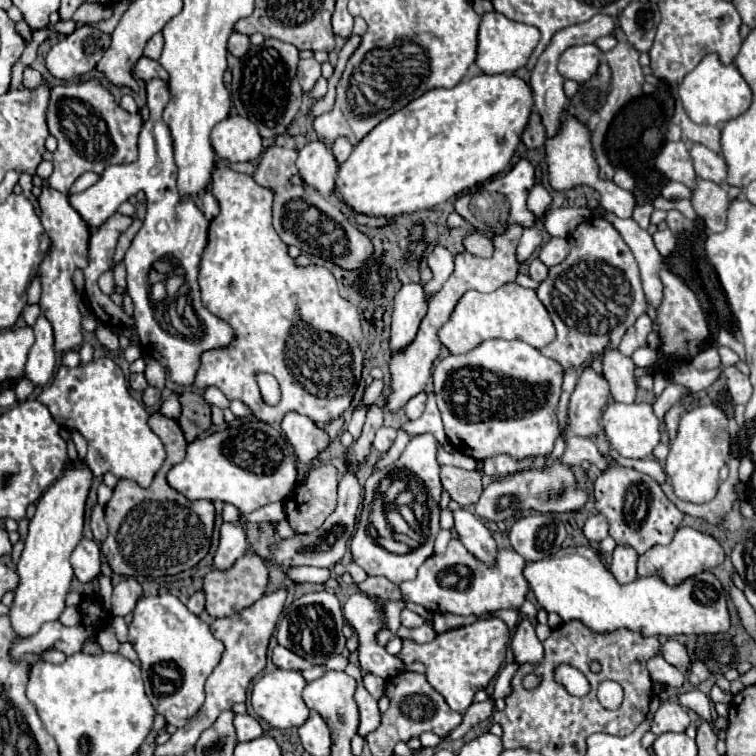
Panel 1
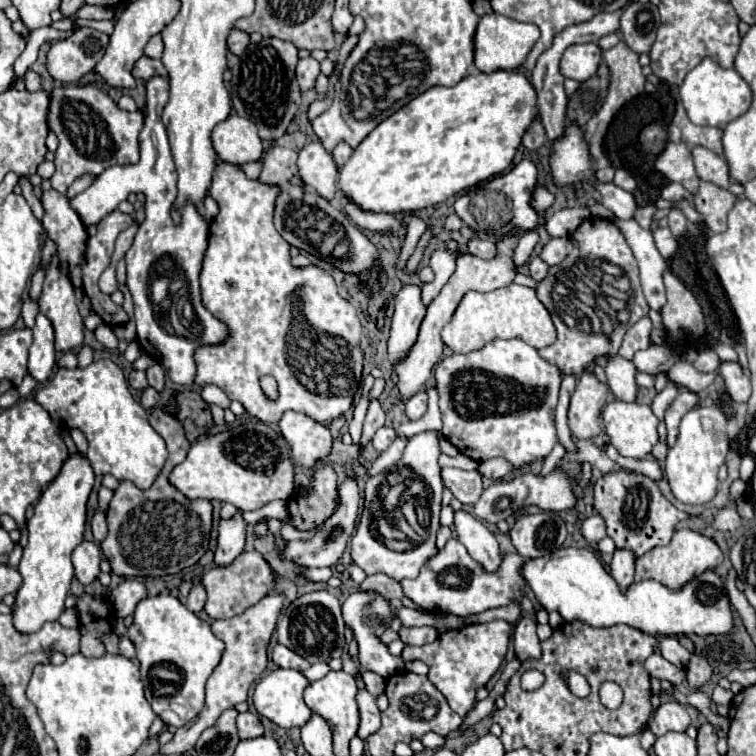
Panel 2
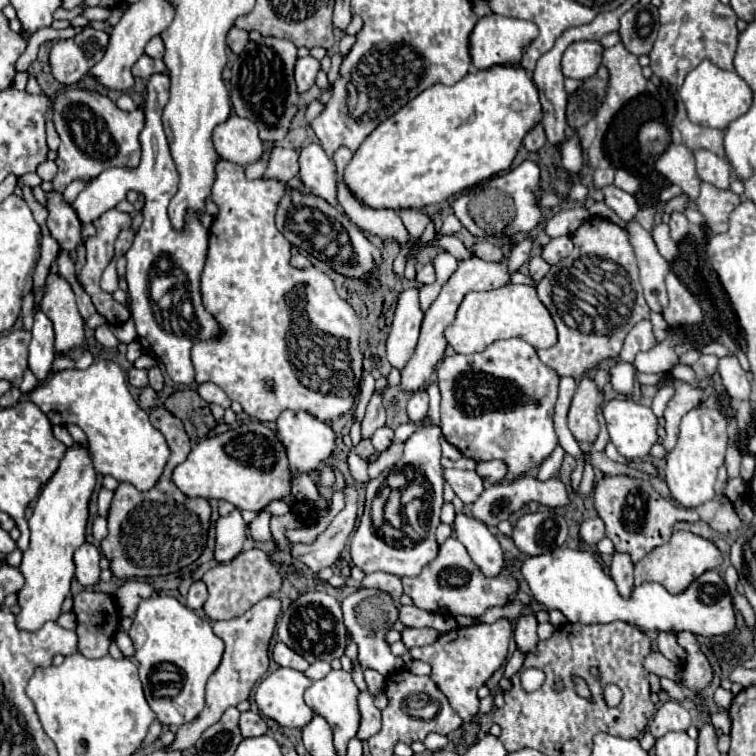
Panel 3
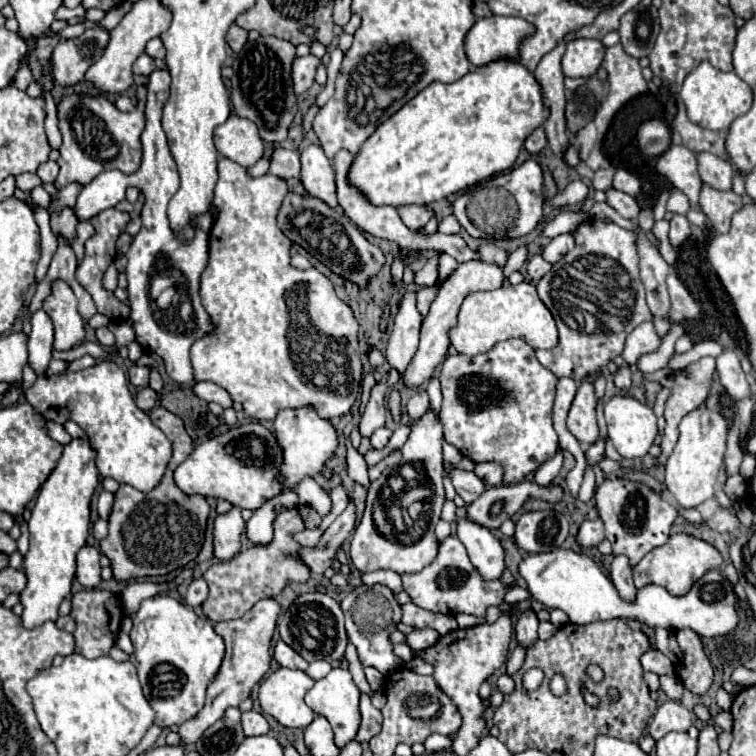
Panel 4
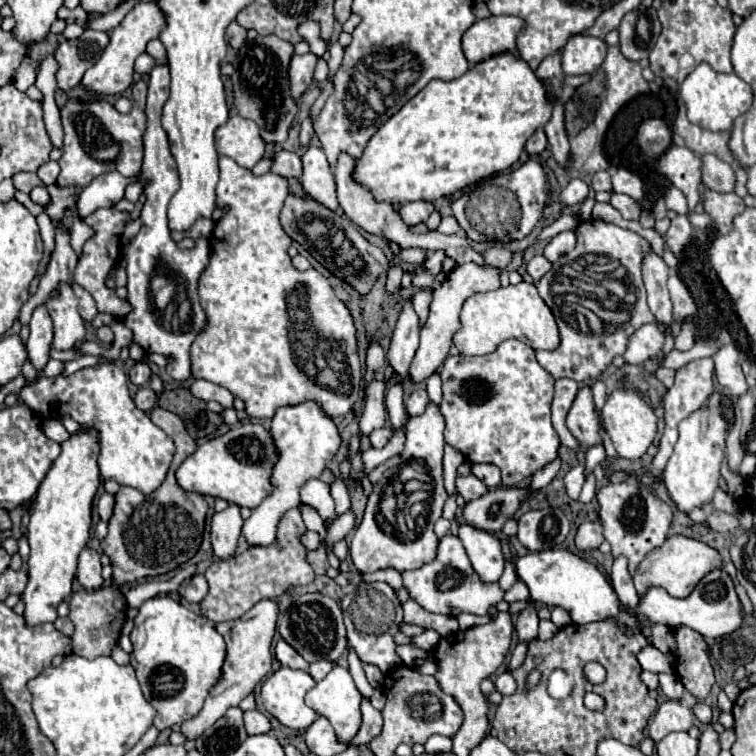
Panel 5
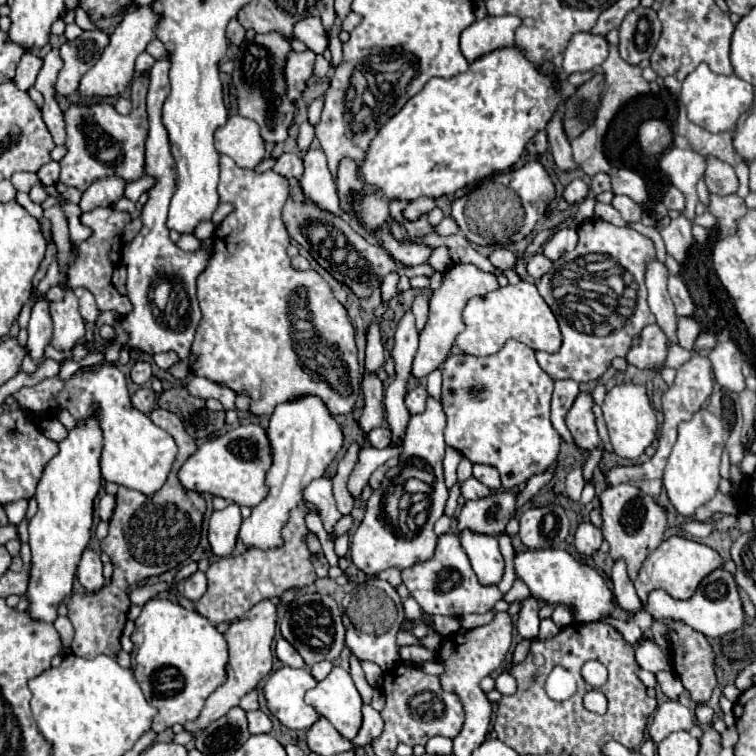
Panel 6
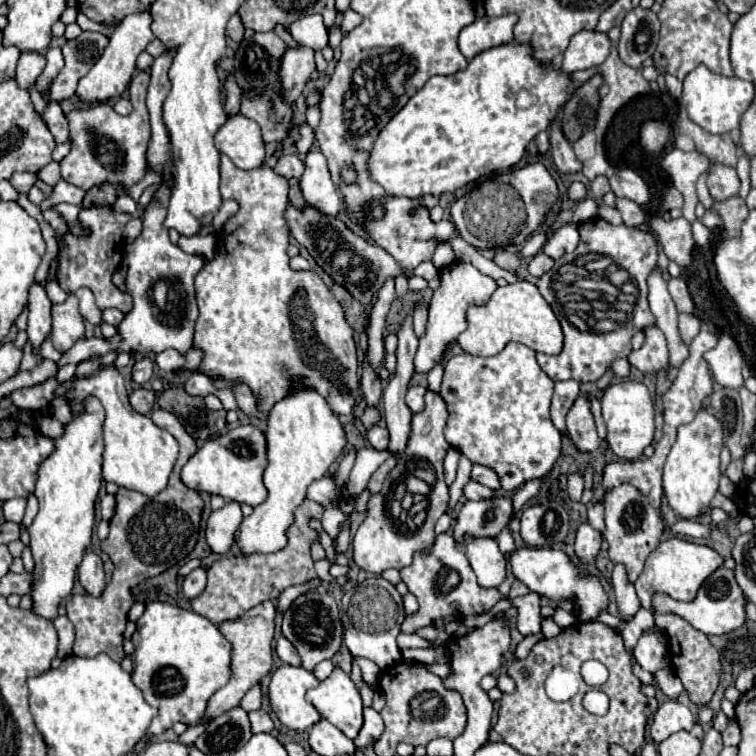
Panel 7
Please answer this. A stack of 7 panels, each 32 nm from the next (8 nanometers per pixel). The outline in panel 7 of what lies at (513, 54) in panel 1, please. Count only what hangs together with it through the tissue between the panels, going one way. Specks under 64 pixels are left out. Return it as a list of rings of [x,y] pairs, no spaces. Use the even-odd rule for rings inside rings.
[[[498,16],[498,18],[476,18],[470,26],[466,26],[460,32],[458,38],[458,46],[460,52],[470,60],[474,58],[478,52],[498,46],[498,44],[508,44],[512,42],[512,28],[514,28],[514,20],[518,20],[516,16]]]

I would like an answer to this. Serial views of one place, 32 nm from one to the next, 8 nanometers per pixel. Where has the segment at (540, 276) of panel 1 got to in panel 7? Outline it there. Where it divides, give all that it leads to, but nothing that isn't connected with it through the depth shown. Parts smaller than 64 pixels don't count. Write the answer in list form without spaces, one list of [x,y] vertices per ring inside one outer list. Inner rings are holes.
[[[538,252],[538,254],[532,258],[528,270],[530,270],[532,276],[538,276],[538,278],[540,278],[540,276],[546,274],[552,266],[554,266],[554,260],[552,260],[550,256],[546,256],[544,252]]]

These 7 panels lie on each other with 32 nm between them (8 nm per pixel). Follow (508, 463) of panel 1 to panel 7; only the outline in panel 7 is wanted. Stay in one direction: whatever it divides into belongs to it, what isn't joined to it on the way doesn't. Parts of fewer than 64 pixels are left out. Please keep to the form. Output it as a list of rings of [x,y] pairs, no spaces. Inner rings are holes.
[[[474,464],[474,466],[472,466],[472,474],[470,474],[470,478],[472,478],[474,482],[480,482],[480,484],[492,488],[492,490],[500,490],[500,484],[498,484],[498,476],[496,476],[496,472],[490,470],[490,468],[486,468],[486,466]]]

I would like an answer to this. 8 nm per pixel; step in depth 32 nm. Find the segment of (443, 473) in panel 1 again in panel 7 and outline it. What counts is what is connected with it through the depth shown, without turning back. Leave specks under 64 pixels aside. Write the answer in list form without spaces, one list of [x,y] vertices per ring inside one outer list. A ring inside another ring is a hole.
[[[470,480],[470,482],[464,486],[464,496],[466,496],[468,500],[488,500],[488,498],[494,498],[496,492],[494,492],[492,488],[486,488],[486,486]]]

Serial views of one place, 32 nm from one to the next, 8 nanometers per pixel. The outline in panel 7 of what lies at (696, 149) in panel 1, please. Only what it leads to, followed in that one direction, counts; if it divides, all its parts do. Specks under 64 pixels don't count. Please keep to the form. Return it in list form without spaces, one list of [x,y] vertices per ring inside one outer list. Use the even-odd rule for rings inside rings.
[[[712,164],[710,166],[710,176],[708,176],[708,190],[716,202],[724,202],[730,196],[736,196],[740,188],[740,180],[734,168],[726,168],[722,164]]]

